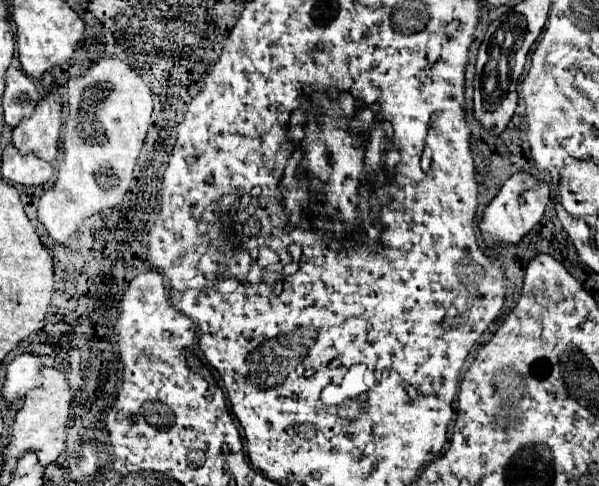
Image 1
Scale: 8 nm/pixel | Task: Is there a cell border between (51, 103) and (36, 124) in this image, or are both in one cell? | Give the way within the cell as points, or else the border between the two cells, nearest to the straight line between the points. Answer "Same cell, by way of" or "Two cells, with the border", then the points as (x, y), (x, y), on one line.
Same cell, by way of (53, 113), (46, 123)

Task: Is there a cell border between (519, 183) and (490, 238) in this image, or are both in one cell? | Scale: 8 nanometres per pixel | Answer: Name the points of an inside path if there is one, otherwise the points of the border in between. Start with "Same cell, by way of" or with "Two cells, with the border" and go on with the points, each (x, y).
Same cell, by way of (506, 190), (496, 209)

